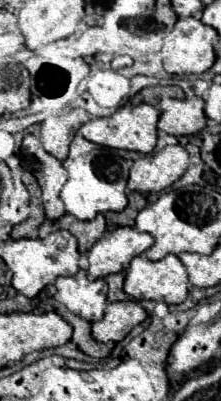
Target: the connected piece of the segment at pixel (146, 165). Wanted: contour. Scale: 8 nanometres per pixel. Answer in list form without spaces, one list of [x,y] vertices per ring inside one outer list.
[[[165,146],[159,154],[149,154],[135,160],[127,188],[133,192],[161,192],[179,180],[189,164],[189,154],[183,146]]]

